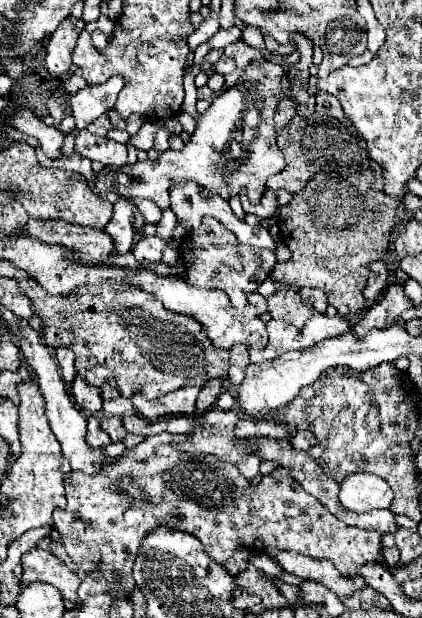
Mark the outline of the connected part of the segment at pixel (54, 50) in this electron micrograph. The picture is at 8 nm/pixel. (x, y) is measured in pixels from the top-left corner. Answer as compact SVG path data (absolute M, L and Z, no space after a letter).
M67 17L67 19L63 19L63 23L59 23L59 27L55 29L55 33L49 39L47 57L45 57L45 65L47 65L47 71L51 77L63 77L65 73L69 73L71 51L83 29L85 29L83 19Z

